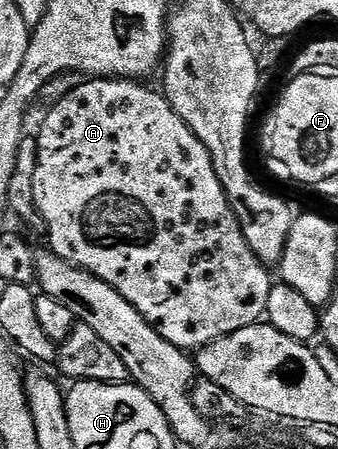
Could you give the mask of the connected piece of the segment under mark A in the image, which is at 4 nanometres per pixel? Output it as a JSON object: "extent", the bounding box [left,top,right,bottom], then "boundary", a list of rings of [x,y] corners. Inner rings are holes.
{"extent":[33,79,273,351],"boundary":[[[87,79],[77,87],[77,91],[69,91],[65,99],[46,110],[47,118],[37,132],[39,150],[37,171],[33,175],[33,199],[43,220],[45,234],[51,240],[50,252],[125,295],[125,299],[129,299],[129,303],[133,303],[133,307],[137,307],[143,318],[165,339],[169,339],[169,343],[184,351],[198,351],[225,335],[233,335],[233,331],[241,331],[241,327],[257,325],[264,320],[273,284],[272,270],[263,265],[261,259],[253,255],[249,243],[245,243],[245,235],[237,215],[231,209],[227,193],[221,187],[221,179],[217,179],[217,171],[205,143],[193,135],[185,119],[173,111],[158,88],[146,89],[143,85],[146,84],[135,79]]]}

